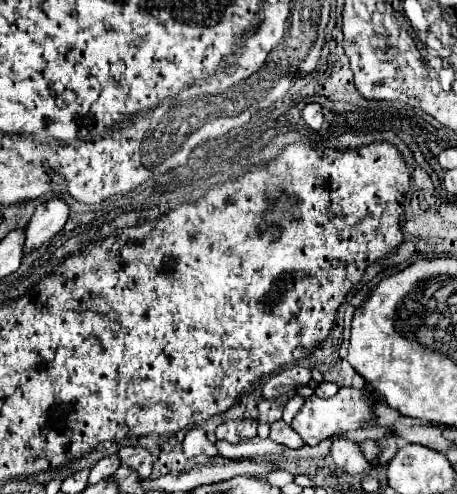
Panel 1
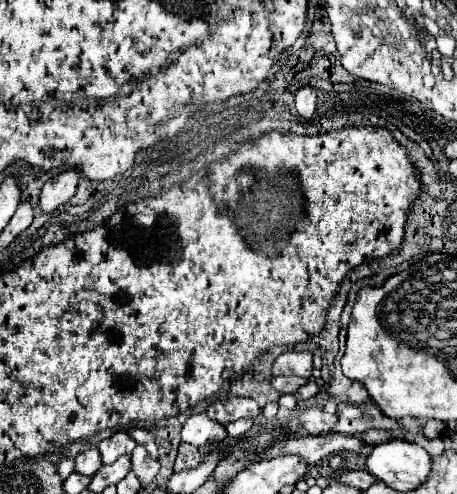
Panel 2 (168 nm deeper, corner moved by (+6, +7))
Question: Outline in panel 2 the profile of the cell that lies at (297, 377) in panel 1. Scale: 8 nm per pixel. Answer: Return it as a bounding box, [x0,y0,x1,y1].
[274,352,312,376]

